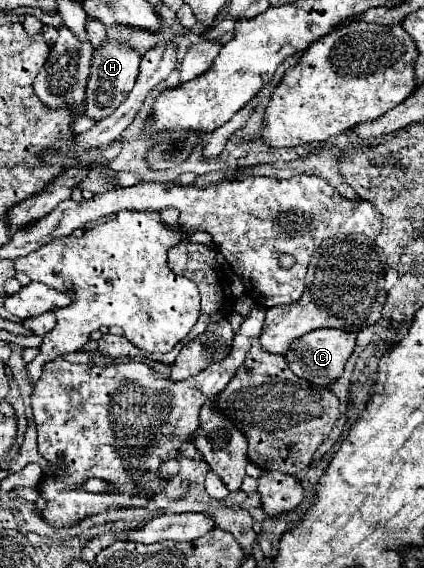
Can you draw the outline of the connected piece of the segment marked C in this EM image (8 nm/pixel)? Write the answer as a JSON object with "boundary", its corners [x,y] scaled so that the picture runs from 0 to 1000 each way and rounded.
{"boundary":[[[736,581],[736,588],[717,588],[717,595],[703,595],[689,602],[675,634],[684,641],[684,651],[703,658],[708,665],[750,676],[774,680],[783,669],[802,665],[811,655],[811,641],[835,620],[840,609],[840,588],[811,585],[811,581]]]}

